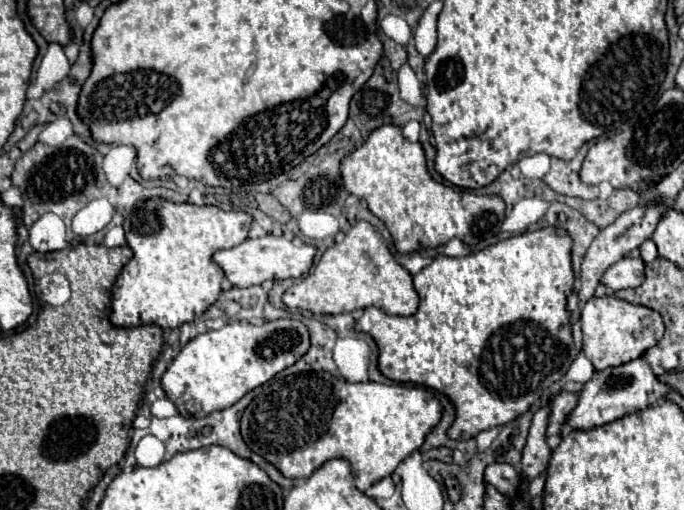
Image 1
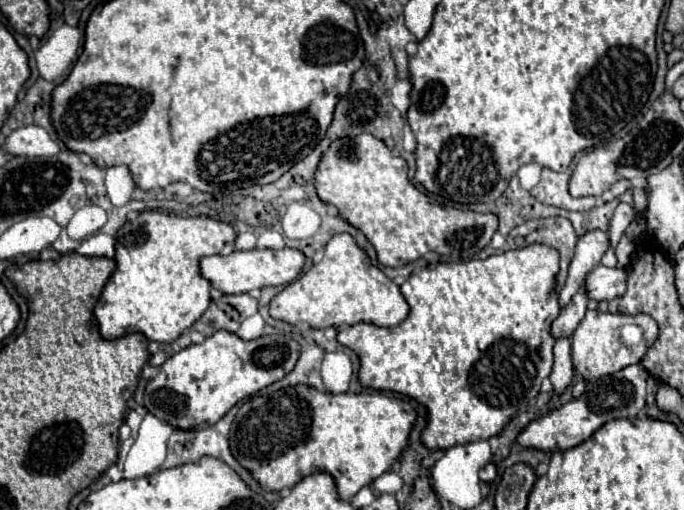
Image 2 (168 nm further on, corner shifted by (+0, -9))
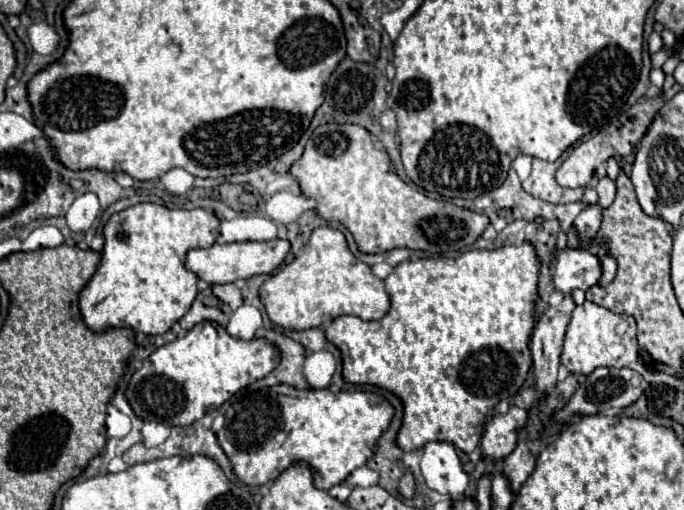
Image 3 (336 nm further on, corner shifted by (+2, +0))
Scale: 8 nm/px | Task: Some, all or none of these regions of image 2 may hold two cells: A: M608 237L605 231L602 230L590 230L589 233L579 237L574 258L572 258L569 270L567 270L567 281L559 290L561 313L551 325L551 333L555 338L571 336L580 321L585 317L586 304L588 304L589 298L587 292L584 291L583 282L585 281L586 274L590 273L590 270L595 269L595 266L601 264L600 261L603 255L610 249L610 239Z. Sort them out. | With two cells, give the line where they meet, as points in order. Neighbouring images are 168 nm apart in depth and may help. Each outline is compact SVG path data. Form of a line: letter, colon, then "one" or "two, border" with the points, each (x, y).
A: two, border (583, 287), (571, 298), (561, 308)

